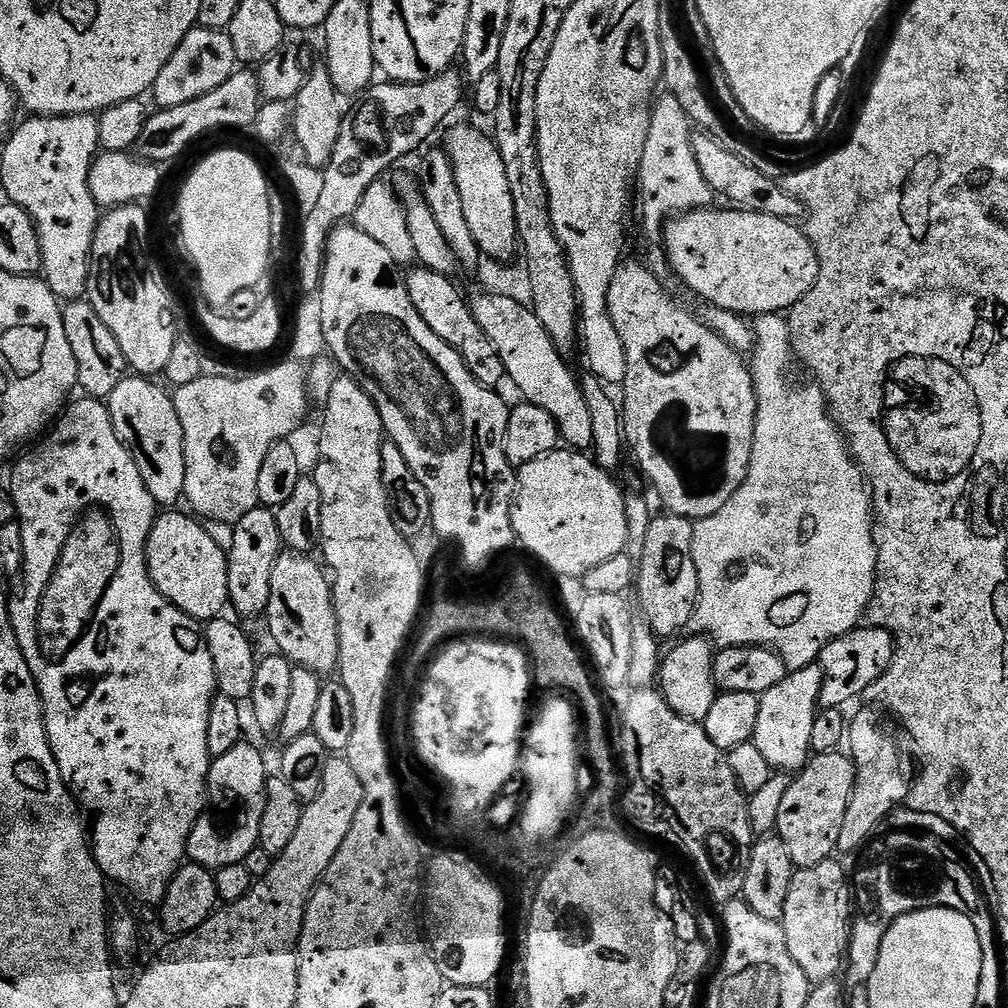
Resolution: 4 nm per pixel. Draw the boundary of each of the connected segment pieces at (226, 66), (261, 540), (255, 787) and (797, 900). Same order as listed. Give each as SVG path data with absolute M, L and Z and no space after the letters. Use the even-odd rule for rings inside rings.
M191 28L182 38L178 50L162 66L162 74L152 84L150 96L156 99L157 109L182 106L182 102L194 102L194 98L202 98L202 94L210 94L210 90L218 90L222 82L229 80L238 70L238 61L234 54L234 42L230 42L227 31L218 28Z
M257 506L254 510L250 510L250 514L246 514L246 518L237 522L232 533L234 542L226 550L230 578L228 602L231 611L236 611L237 617L245 616L245 618L240 617L245 621L252 620L255 616L263 617L267 613L270 602L270 574L274 570L274 562L278 562L282 551L275 511Z
M242 742L238 746L234 746L234 750L230 750L227 754L215 757L208 765L208 794L206 797L207 803L210 805L205 807L204 815L201 816L200 821L194 826L194 830L188 839L188 851L186 853L187 859L191 863L199 864L201 868L215 870L218 868L225 868L226 866L234 866L235 864L242 864L246 858L246 854L250 854L250 850L254 850L260 843L260 827L262 826L262 814L266 810L266 798L268 797L268 777L270 769L264 765L264 756L249 742Z
M836 858L818 862L818 866L796 868L793 871L790 894L786 894L786 910L782 921L786 934L786 946L790 950L790 958L794 958L794 962L798 962L798 966L802 966L802 974L806 974L806 978L813 985L837 979L841 975L846 964L850 935L848 923L851 920L852 892L848 889L848 876Z

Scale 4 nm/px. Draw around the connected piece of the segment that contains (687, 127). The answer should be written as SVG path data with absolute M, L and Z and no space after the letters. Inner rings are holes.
M667 94L657 95L652 106L650 134L646 134L646 150L642 150L638 177L638 212L640 208L644 215L644 232L648 236L659 237L673 218L713 203L712 188L706 178L702 178L698 158L694 158L693 135L693 125L682 106L678 106L678 98Z

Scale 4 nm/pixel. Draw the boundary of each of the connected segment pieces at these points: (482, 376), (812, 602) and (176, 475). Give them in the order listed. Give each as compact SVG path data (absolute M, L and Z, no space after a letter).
M419 266L413 267L406 276L410 302L414 302L414 310L422 314L422 322L426 322L426 326L430 326L430 330L434 330L434 334L438 334L438 338L446 342L446 346L460 355L479 384L493 390L499 389L499 384L506 380L502 358L498 358L498 350L494 350L490 338L486 338L482 326L478 326L478 322L472 317L469 301L466 296L464 300L463 294L456 289L456 282L453 277Z
M783 315L755 317L752 332L756 335L756 346L751 351L750 367L752 381L756 387L756 421L754 422L754 446L750 454L750 466L742 486L718 510L718 514L710 514L706 518L695 521L692 526L692 553L694 566L698 570L698 598L696 599L696 615L694 628L711 640L713 645L720 648L743 648L745 646L759 646L770 648L783 659L789 670L797 672L806 666L819 661L822 650L830 646L840 636L854 629L865 619L868 603L876 589L876 537L874 535L874 505L872 493L867 479L860 465L856 463L852 453L848 450L848 441L840 427L832 419L832 414L824 392L819 384L795 384L792 381L792 335L788 333L788 322Z
M132 374L114 386L106 403L114 430L131 450L138 474L142 474L142 482L146 482L146 490L150 490L157 505L179 505L176 503L181 503L186 482L186 454L182 422L178 422L178 410L171 395L164 393L151 379Z

